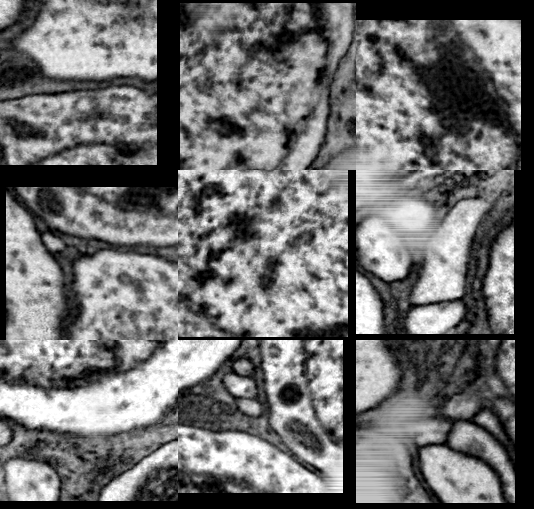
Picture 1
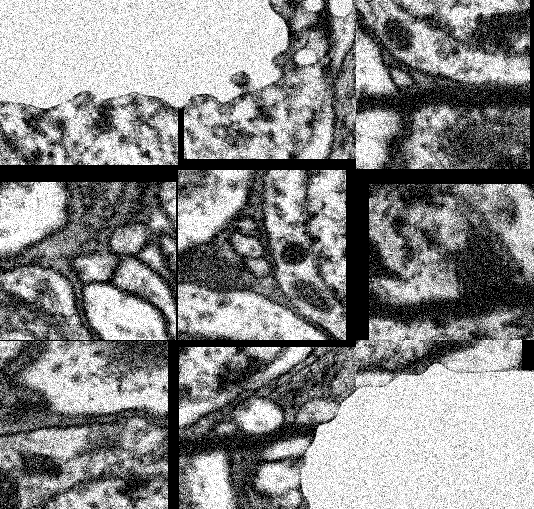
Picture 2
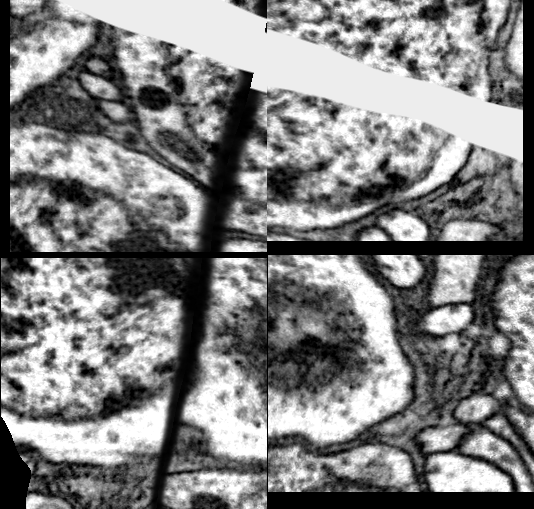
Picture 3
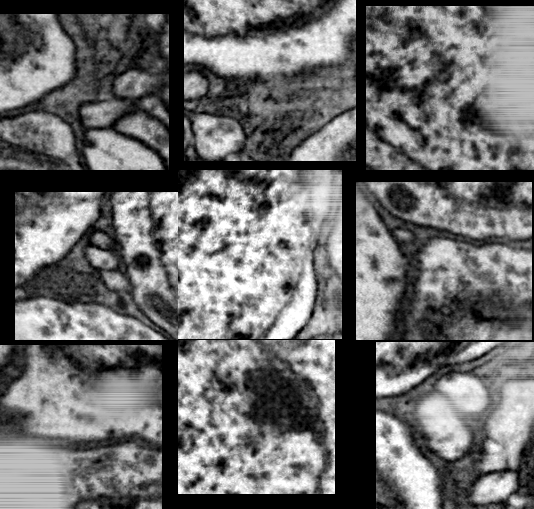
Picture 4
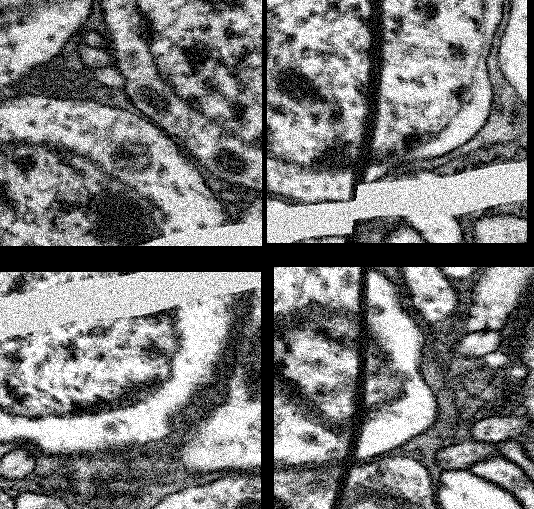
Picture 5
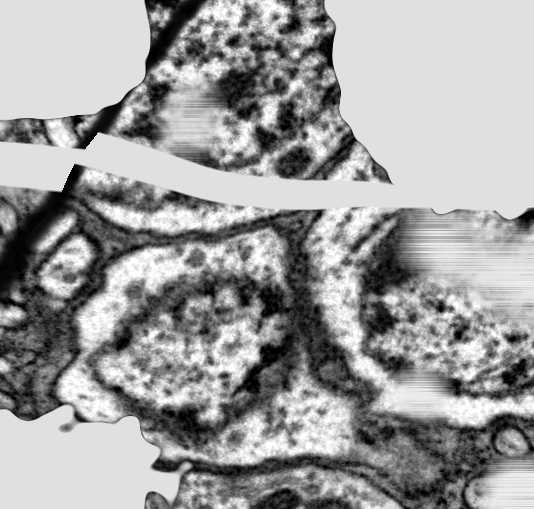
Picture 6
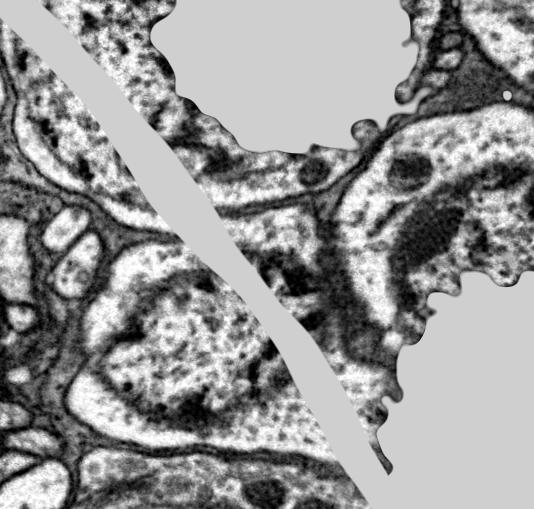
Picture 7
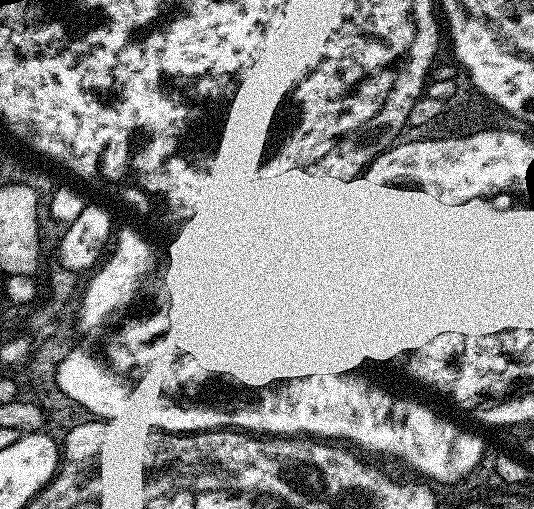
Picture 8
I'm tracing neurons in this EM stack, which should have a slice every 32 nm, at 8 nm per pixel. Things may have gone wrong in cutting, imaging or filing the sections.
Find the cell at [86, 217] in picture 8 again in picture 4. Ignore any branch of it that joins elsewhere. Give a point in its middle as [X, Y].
[447, 434]

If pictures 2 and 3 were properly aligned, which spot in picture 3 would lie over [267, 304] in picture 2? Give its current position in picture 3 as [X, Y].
[123, 150]

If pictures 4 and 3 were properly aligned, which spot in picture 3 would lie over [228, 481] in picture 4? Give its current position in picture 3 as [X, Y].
[85, 356]

